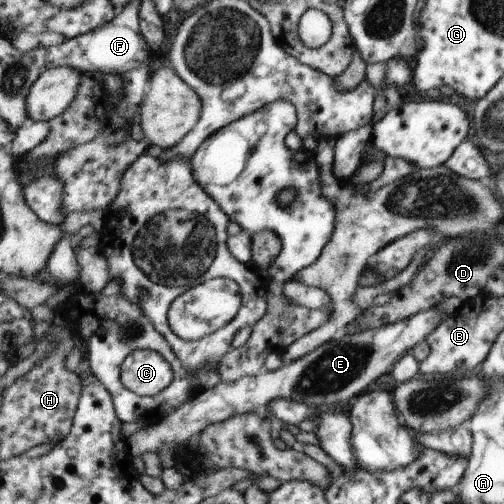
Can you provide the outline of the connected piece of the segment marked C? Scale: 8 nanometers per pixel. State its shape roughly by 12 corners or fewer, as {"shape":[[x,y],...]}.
{"shape":[[134,350],[121,366],[123,386],[157,396],[173,367],[154,350]]}

